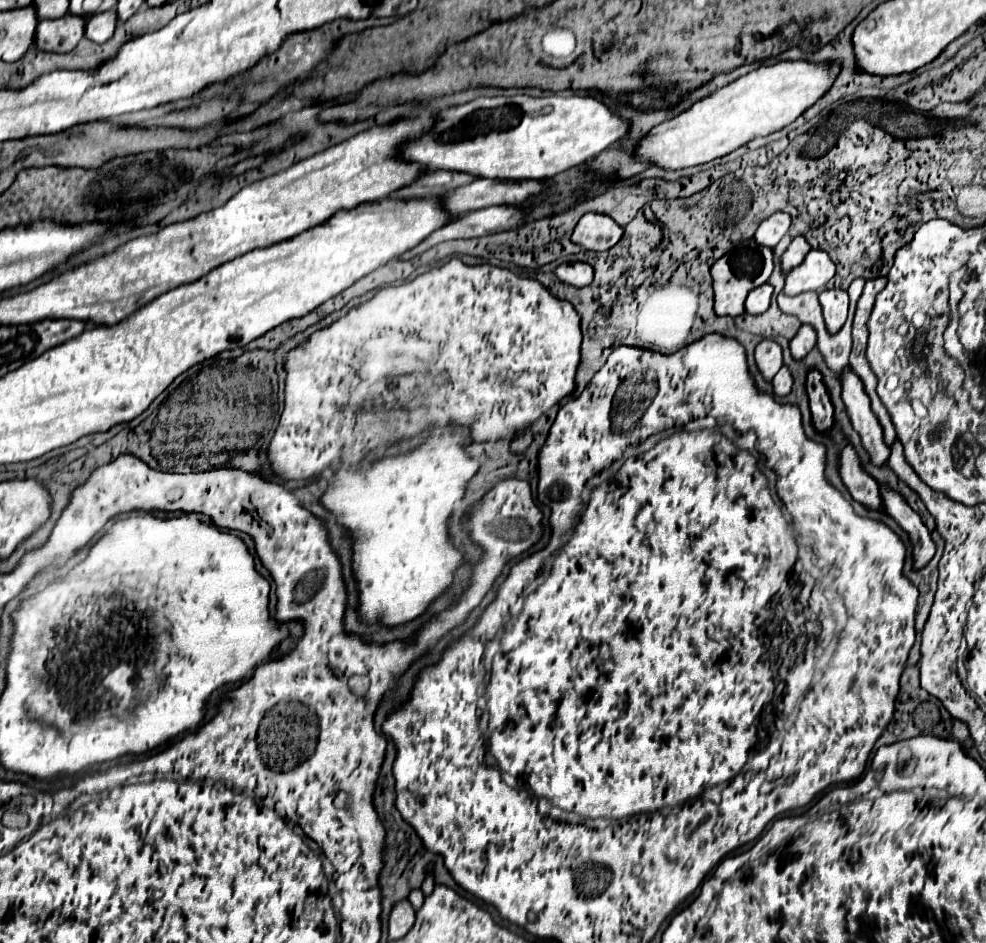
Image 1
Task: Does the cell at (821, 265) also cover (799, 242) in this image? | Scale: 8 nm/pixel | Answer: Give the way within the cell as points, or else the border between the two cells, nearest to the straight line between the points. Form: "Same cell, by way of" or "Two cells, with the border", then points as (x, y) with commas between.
Two cells, with the border (786, 277), (791, 270), (801, 265), (802, 261), (805, 261), (805, 258), (814, 247)

